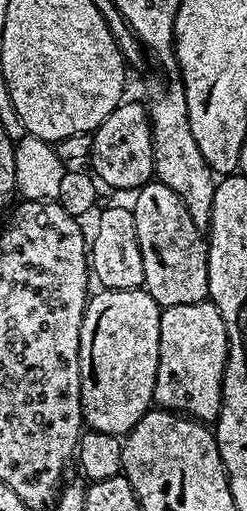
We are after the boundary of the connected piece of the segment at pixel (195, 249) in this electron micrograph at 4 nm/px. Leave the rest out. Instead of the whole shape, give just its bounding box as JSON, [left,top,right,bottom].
[132,180,208,306]

